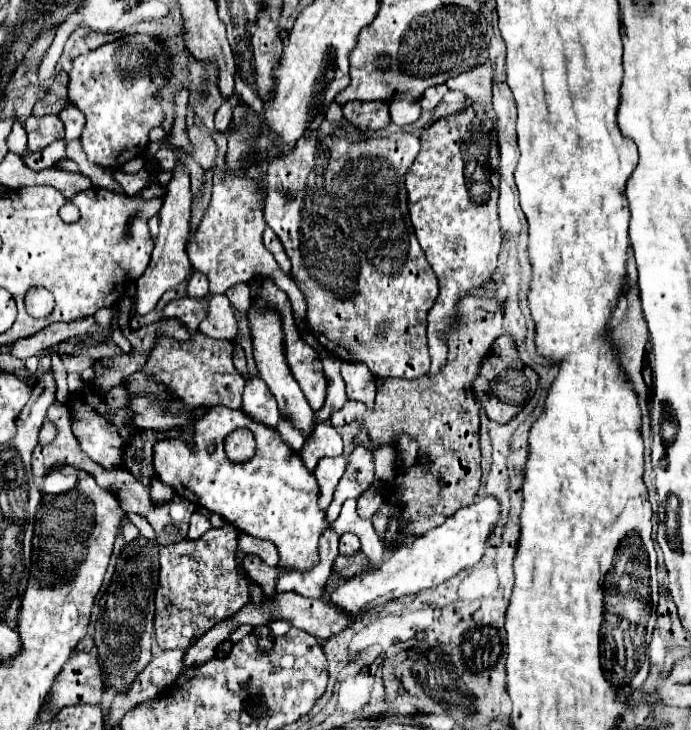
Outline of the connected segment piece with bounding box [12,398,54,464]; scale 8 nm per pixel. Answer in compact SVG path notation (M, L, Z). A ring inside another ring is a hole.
M30 398L28 404L22 408L22 412L16 418L16 436L12 438L12 446L22 456L24 464L30 464L30 456L34 446L38 444L38 432L46 418L48 406L54 402L54 398Z

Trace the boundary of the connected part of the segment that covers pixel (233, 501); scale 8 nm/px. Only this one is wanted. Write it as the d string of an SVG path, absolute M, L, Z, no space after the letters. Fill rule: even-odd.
M225 406L210 407L194 424L192 446L182 440L158 440L158 444L154 444L154 470L156 476L182 498L224 516L250 536L274 542L280 554L280 568L308 570L318 562L318 538L320 532L328 528L328 522L316 504L316 478L306 470L302 458L282 442L276 430L256 424L246 412ZM238 428L248 428L256 438L256 456L244 464L230 462L222 448L224 438ZM210 442L216 444L214 454L206 452Z

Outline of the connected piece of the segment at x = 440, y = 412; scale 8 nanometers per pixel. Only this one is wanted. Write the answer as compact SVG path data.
M464 296L456 306L456 318L458 318L456 326L448 328L448 332L442 334L444 342L448 346L448 362L446 362L446 366L442 366L442 370L436 376L426 374L426 376L412 378L412 380L378 378L376 380L376 402L374 402L372 410L366 410L364 404L360 404L360 402L348 400L330 418L332 426L342 426L342 424L350 424L354 420L364 420L370 438L380 442L380 444L394 442L396 436L402 430L418 440L420 454L428 454L430 460L432 460L430 472L436 470L436 476L440 474L446 480L444 486L438 486L438 480L436 480L436 492L434 492L434 498L432 498L434 526L442 524L446 518L452 516L452 512L460 510L462 506L470 506L478 496L478 488L480 488L480 444L478 444L480 418L478 418L478 400L476 400L476 394L474 394L474 380L480 374L480 366L482 366L484 358L492 352L494 340L500 334L504 334L504 328L502 328L504 326L504 306L502 306L502 302L498 302L494 298Z

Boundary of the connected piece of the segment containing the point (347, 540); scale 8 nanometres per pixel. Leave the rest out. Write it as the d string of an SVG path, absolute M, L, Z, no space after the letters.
M342 536L340 538L340 556L356 556L360 552L360 540L358 536Z

